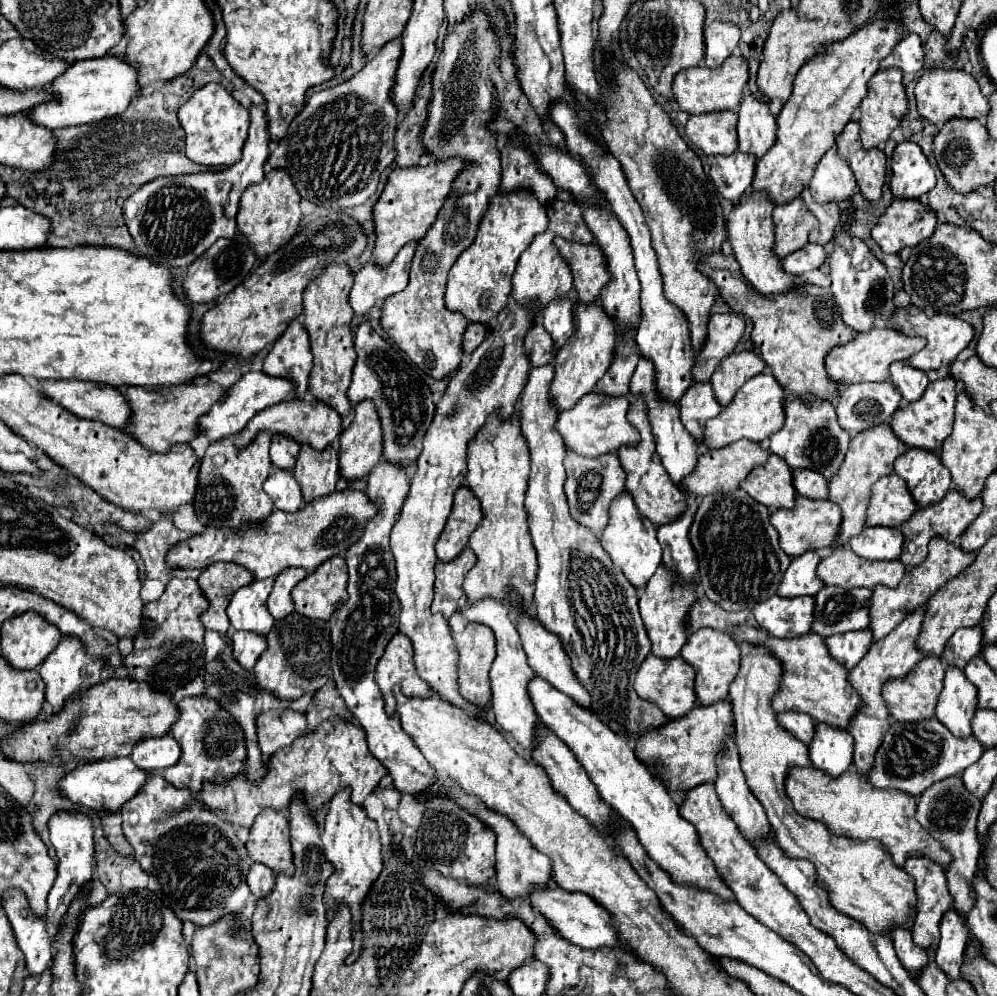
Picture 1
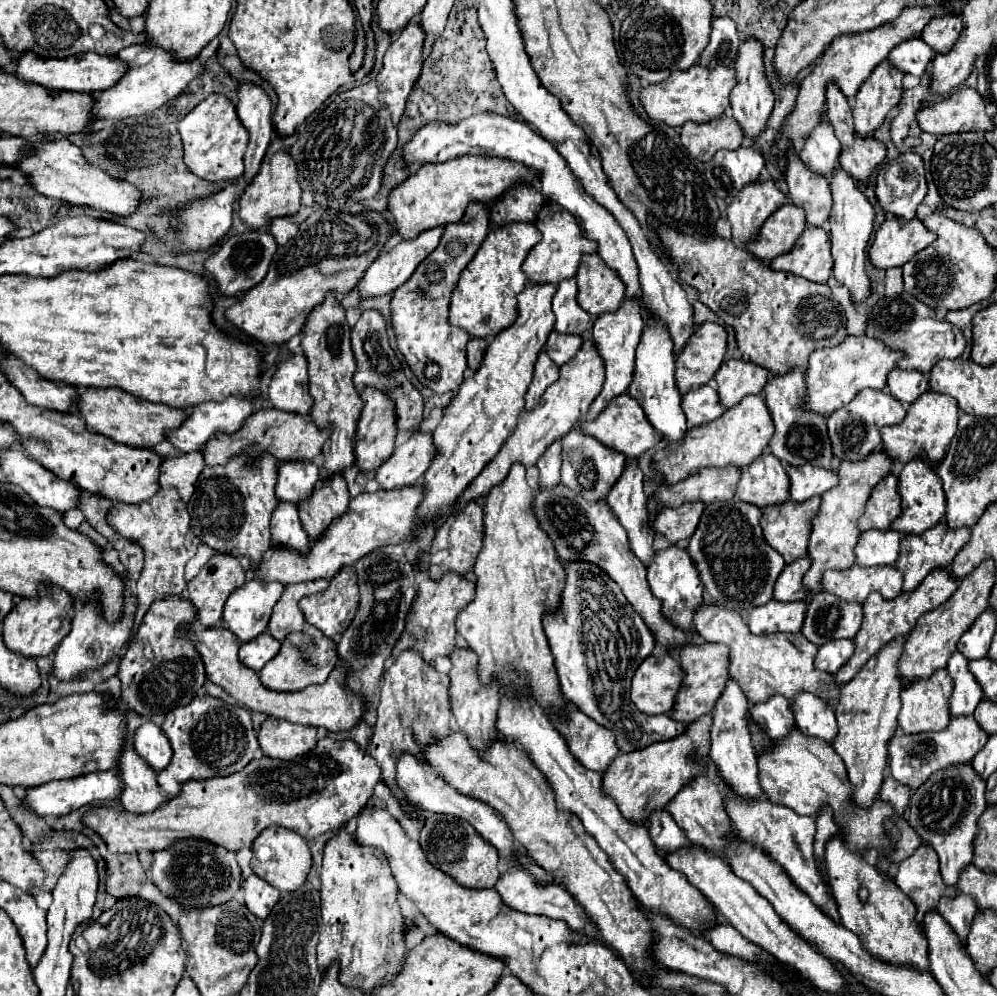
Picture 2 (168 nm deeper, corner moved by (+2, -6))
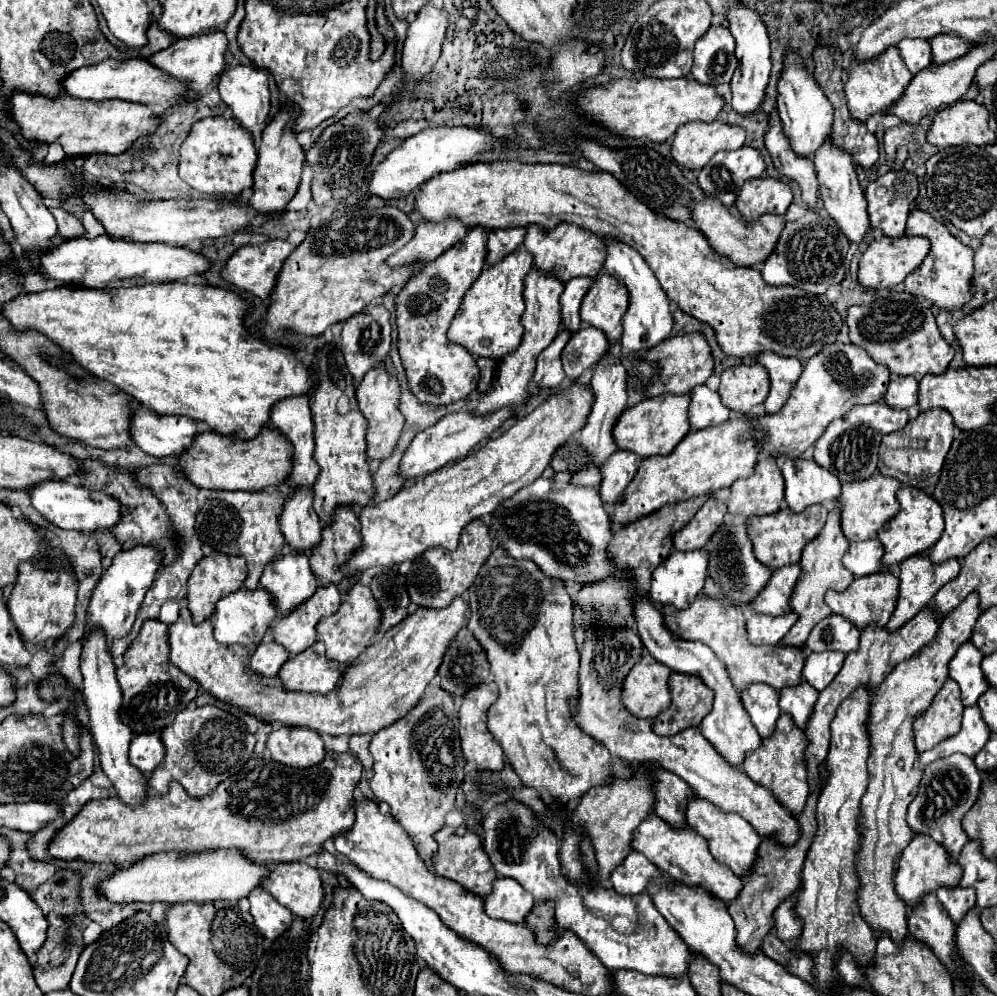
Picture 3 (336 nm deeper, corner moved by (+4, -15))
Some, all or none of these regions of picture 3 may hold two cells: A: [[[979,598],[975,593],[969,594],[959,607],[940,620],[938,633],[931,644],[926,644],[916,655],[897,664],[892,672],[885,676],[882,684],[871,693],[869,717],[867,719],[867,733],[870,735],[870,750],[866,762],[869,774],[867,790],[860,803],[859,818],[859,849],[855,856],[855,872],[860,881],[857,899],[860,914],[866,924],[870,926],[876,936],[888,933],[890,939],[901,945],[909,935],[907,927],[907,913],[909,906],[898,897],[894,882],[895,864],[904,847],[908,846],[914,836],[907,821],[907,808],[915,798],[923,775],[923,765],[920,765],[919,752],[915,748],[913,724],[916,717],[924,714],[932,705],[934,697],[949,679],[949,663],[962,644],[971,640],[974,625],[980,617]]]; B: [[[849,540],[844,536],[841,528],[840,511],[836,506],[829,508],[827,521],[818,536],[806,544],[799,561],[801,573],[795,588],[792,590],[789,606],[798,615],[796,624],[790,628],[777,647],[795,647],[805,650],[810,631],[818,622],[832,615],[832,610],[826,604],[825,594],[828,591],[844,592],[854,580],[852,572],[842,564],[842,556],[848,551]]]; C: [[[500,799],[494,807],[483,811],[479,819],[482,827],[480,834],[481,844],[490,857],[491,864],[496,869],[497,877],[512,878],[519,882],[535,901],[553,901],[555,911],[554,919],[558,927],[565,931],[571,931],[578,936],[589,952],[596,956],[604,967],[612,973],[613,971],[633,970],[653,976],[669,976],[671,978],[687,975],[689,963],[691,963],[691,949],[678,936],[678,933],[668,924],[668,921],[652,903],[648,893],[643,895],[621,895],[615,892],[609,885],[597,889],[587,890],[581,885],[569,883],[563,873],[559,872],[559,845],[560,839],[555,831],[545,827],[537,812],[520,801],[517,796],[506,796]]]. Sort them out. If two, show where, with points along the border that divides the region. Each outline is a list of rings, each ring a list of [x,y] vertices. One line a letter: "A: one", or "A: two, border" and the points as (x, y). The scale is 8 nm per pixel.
A: one
B: one
C: one

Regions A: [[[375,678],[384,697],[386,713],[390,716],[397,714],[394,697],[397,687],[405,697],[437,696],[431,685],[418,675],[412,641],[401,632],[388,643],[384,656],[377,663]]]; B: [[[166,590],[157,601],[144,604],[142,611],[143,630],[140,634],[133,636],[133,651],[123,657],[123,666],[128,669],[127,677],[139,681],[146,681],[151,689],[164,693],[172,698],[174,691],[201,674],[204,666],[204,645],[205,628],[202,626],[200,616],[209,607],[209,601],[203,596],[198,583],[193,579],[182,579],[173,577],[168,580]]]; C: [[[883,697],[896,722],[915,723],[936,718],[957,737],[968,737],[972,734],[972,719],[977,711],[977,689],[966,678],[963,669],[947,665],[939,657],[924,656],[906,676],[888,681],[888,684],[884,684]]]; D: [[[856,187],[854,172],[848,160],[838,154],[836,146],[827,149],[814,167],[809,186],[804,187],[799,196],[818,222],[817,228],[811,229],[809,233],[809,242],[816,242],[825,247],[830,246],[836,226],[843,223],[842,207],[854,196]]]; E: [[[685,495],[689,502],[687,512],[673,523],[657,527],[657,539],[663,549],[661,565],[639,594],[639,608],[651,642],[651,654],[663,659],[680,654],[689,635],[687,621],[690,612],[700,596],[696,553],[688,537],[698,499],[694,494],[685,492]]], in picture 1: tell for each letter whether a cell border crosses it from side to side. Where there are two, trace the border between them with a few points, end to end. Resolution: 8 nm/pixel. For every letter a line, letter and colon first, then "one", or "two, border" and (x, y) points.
A: one
B: one
C: two, border (947, 665), (944, 672), (943, 686), (938, 695), (934, 711), (935, 717)
D: two, border (809, 186), (809, 192), (816, 201), (820, 203), (834, 201), (843, 205)
E: two, border (661, 564), (663, 563), (668, 566), (686, 580), (695, 579)

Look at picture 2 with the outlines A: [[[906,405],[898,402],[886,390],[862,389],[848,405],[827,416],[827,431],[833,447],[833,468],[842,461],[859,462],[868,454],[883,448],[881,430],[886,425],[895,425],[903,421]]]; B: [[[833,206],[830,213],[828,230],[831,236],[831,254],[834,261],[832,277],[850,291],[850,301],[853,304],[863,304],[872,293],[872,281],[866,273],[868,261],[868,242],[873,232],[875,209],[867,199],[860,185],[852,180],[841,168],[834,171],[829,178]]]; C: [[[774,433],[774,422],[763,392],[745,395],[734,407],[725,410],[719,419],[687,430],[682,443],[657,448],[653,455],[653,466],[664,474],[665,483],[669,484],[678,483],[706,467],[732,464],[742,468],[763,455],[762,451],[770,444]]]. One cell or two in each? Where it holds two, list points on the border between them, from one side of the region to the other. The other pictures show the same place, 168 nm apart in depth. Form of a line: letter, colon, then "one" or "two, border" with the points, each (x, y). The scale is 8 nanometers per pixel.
A: one
B: one
C: one

